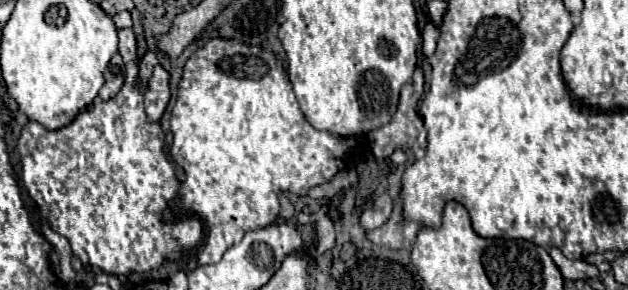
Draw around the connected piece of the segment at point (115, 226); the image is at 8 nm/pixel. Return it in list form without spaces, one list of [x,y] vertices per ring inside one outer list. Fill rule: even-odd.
[[[124,28],[124,30],[118,30],[118,38],[120,38],[120,56],[124,58],[124,64],[126,64],[126,70],[128,70],[128,76],[126,76],[126,82],[122,86],[122,90],[116,94],[116,98],[112,98],[110,102],[100,102],[100,104],[94,104],[92,110],[86,110],[82,112],[72,124],[60,128],[60,130],[46,130],[42,124],[38,122],[28,122],[24,128],[22,128],[22,136],[18,140],[18,150],[20,150],[20,156],[22,156],[22,180],[24,180],[24,186],[28,190],[28,194],[32,196],[32,200],[36,200],[38,208],[40,208],[40,216],[42,220],[48,222],[48,226],[58,232],[60,236],[68,238],[70,246],[72,246],[72,254],[76,258],[80,258],[80,262],[84,266],[96,266],[104,272],[110,272],[110,274],[126,274],[126,272],[148,272],[148,270],[156,270],[160,268],[166,260],[170,262],[176,262],[176,260],[182,260],[186,256],[186,252],[190,252],[192,248],[196,248],[202,240],[202,224],[198,218],[184,218],[184,220],[174,220],[174,222],[166,222],[162,212],[164,208],[168,206],[168,203],[174,199],[174,196],[178,194],[178,188],[180,188],[180,182],[177,180],[174,171],[173,163],[167,158],[164,153],[164,130],[158,122],[150,122],[146,118],[146,110],[144,110],[144,92],[146,92],[146,86],[142,86],[142,90],[138,90],[138,66],[140,66],[140,54],[138,54],[138,40],[136,40],[136,34],[132,28]]]

